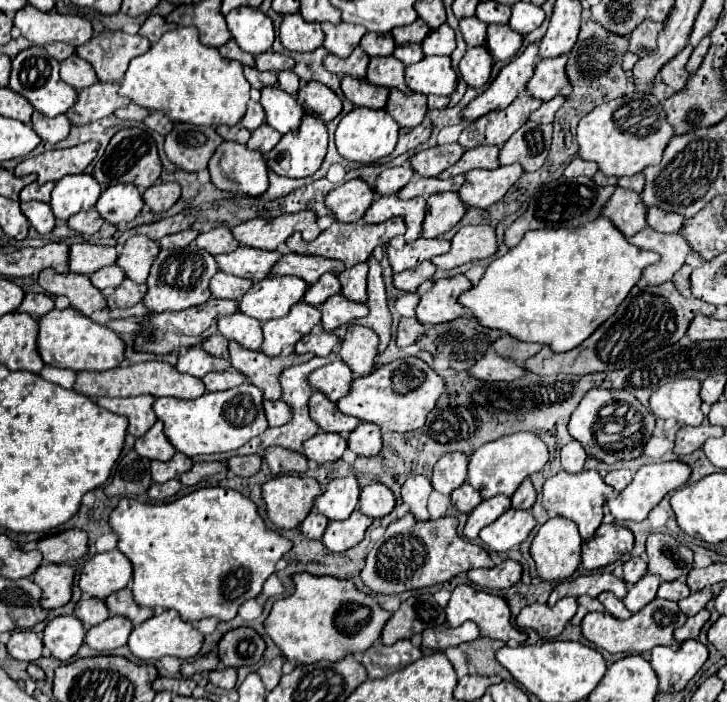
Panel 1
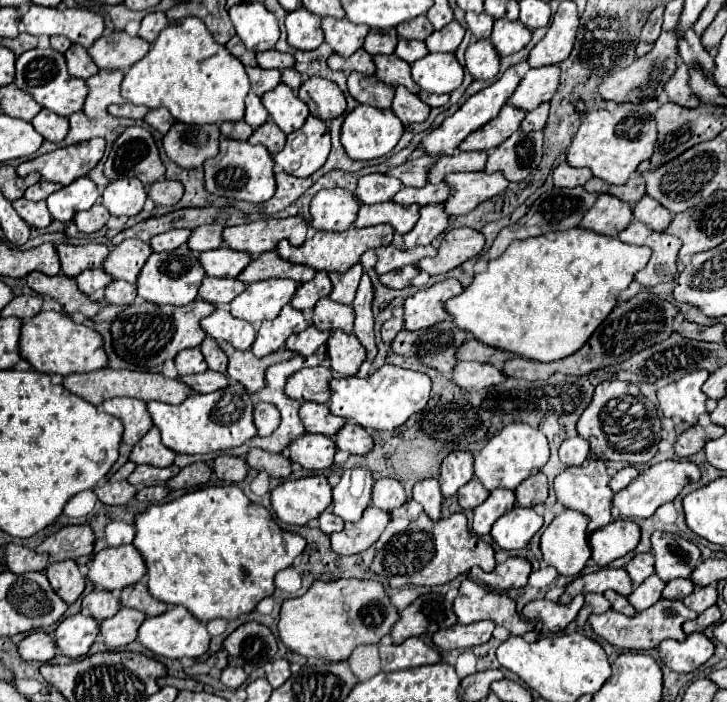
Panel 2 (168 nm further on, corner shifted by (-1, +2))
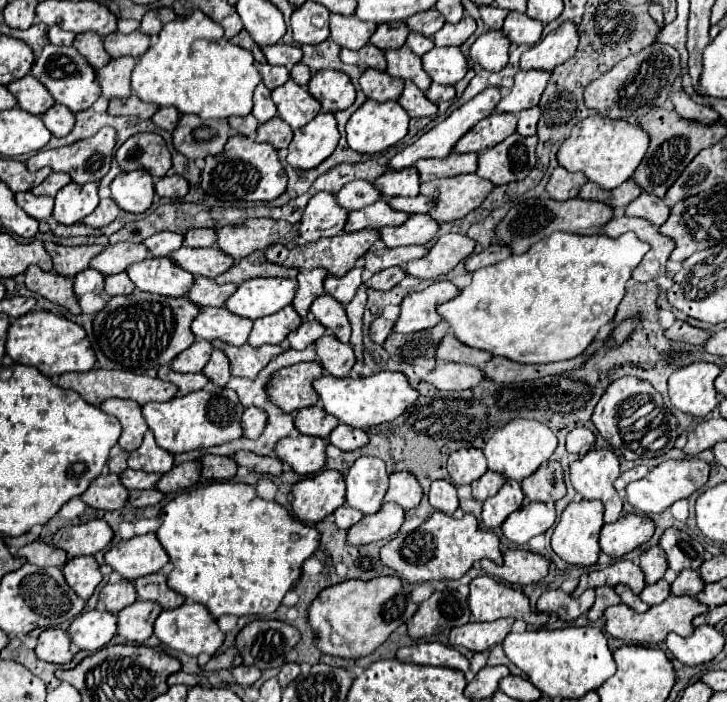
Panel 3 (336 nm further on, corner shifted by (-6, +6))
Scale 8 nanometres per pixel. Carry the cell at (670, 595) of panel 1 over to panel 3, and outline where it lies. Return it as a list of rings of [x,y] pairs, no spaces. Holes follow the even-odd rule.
[[[683,570],[675,582],[671,584],[671,594],[675,596],[697,596],[699,590],[703,590],[705,582],[701,580],[697,570]]]

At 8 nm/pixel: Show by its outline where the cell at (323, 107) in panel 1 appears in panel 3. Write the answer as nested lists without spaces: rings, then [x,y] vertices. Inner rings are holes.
[[[321,70],[309,80],[309,94],[321,104],[323,112],[339,112],[353,104],[355,88],[347,74],[339,70]]]

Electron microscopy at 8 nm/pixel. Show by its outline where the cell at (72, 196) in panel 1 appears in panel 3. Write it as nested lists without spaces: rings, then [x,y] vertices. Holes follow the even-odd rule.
[[[69,182],[67,186],[63,186],[55,196],[53,218],[61,224],[81,222],[99,204],[97,186],[99,186],[97,182],[87,182],[83,186]]]

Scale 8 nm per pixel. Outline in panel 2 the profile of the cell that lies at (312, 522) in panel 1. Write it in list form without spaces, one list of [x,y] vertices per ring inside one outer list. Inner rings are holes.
[[[324,510],[318,518],[318,526],[324,534],[332,534],[332,532],[340,532],[344,528],[344,520],[338,518],[336,514],[332,514],[332,510]]]

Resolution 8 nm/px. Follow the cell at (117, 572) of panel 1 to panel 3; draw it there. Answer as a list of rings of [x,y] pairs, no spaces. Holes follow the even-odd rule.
[[[155,534],[133,536],[105,552],[105,564],[109,564],[123,580],[137,580],[139,576],[155,574],[167,562],[169,558]]]

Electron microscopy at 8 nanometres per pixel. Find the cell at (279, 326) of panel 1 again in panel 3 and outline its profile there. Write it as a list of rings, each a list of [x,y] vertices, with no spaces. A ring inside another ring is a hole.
[[[285,306],[283,310],[259,318],[253,322],[253,330],[249,336],[251,346],[265,346],[265,344],[281,344],[289,332],[301,326],[301,316],[295,312],[293,306]]]

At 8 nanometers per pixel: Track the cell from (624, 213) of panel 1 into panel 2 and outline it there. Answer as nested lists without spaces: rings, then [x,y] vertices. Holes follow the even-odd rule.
[[[600,194],[596,204],[584,214],[580,220],[580,228],[594,230],[604,236],[616,236],[622,232],[632,220],[632,206],[610,196],[610,194]]]

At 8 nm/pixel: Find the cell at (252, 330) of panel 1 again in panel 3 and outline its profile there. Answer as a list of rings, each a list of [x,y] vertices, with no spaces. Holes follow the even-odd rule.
[[[203,308],[193,320],[191,330],[195,336],[205,340],[223,340],[233,346],[243,346],[251,334],[253,322],[249,318],[239,318],[227,308]]]

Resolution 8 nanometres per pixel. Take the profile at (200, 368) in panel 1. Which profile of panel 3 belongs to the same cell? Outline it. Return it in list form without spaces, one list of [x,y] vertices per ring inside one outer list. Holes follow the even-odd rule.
[[[197,340],[197,342],[193,342],[191,348],[183,350],[171,362],[171,368],[175,372],[201,372],[203,366],[209,362],[211,352],[213,352],[213,346],[207,340]]]

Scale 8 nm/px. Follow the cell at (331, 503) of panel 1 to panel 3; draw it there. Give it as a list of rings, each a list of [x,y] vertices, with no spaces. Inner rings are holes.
[[[359,458],[347,478],[347,506],[363,512],[375,514],[383,504],[383,496],[387,492],[387,472],[385,462],[381,458]]]

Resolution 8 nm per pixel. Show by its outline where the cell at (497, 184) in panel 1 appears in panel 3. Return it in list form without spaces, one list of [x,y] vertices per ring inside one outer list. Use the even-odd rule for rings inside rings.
[[[461,174],[425,182],[421,184],[421,192],[435,200],[435,206],[429,212],[431,218],[437,222],[449,222],[459,220],[479,208],[493,186],[493,182],[487,182],[477,174]]]

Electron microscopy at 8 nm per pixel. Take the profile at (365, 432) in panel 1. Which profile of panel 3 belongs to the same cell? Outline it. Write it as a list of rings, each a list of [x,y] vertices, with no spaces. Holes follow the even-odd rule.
[[[339,424],[329,434],[329,442],[333,446],[337,446],[339,450],[357,450],[357,448],[361,448],[361,446],[365,446],[369,442],[369,436],[361,428],[353,428],[353,426],[347,426],[347,424]]]

